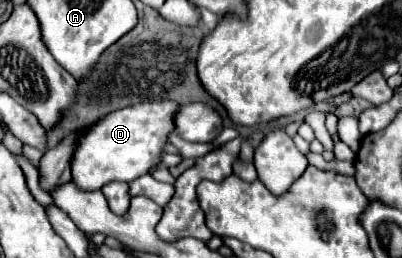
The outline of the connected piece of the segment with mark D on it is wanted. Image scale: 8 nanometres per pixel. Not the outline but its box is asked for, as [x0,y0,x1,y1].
[71,101,179,191]

